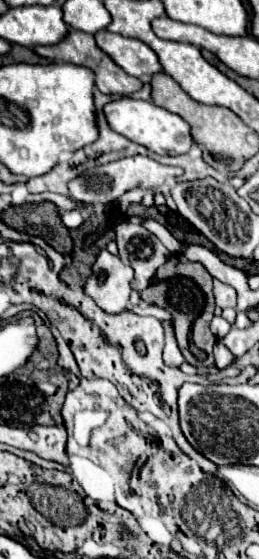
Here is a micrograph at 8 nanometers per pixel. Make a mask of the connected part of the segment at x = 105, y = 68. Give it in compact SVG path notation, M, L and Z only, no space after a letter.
M70 31L68 37L64 41L60 41L58 45L46 45L46 47L36 47L34 49L38 55L46 57L46 59L54 59L54 61L64 61L64 63L74 63L74 65L84 65L88 69L92 69L96 73L96 87L106 93L106 95L130 95L134 91L138 91L144 83L128 73L124 73L122 67L118 67L110 55L106 55L94 41L94 35L84 33L84 31Z

